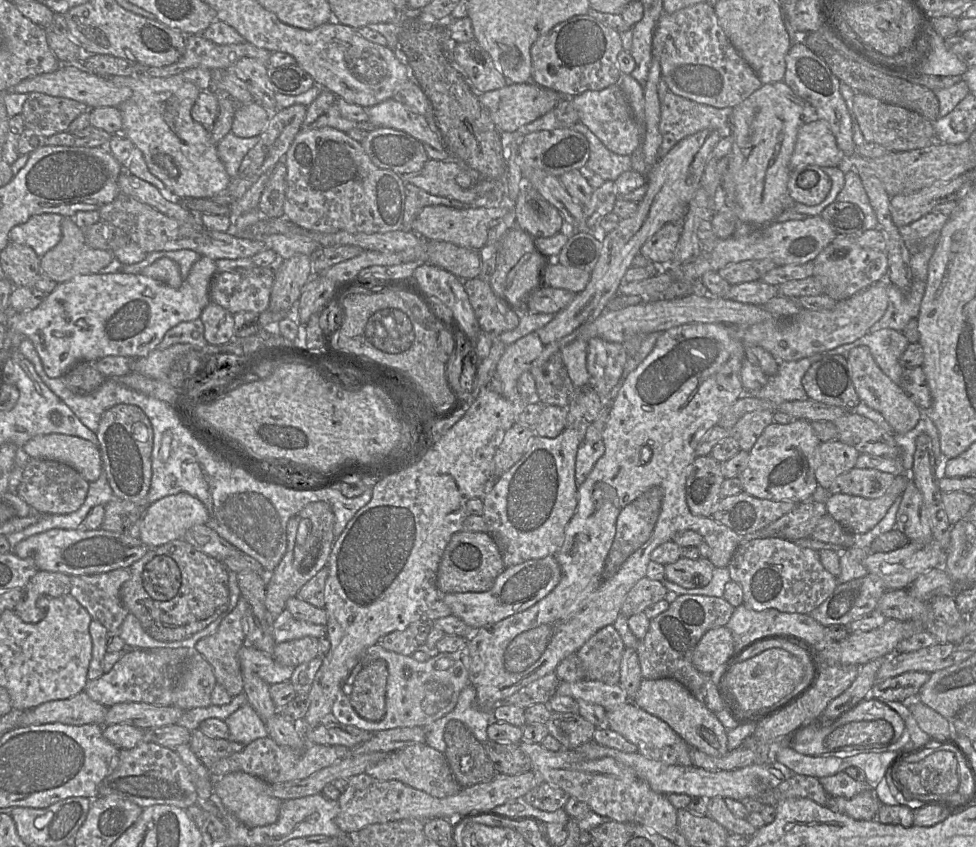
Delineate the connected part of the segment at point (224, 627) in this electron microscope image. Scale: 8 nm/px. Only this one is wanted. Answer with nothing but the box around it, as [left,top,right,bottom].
[194,596,247,697]

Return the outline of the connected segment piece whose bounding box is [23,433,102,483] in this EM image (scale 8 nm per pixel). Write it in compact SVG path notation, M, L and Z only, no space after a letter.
M59 433L35 436L23 446L23 450L30 458L54 460L71 466L89 483L97 480L102 471L99 449L77 436Z

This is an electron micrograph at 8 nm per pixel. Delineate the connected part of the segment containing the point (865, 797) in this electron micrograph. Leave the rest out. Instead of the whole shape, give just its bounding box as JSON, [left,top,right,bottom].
[828,789,883,820]

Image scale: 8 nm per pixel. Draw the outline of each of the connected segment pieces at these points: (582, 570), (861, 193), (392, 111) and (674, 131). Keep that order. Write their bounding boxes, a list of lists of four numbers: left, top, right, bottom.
[[463,280,889,711],[836,172,878,231],[364,98,452,159],[659,90,732,158]]

